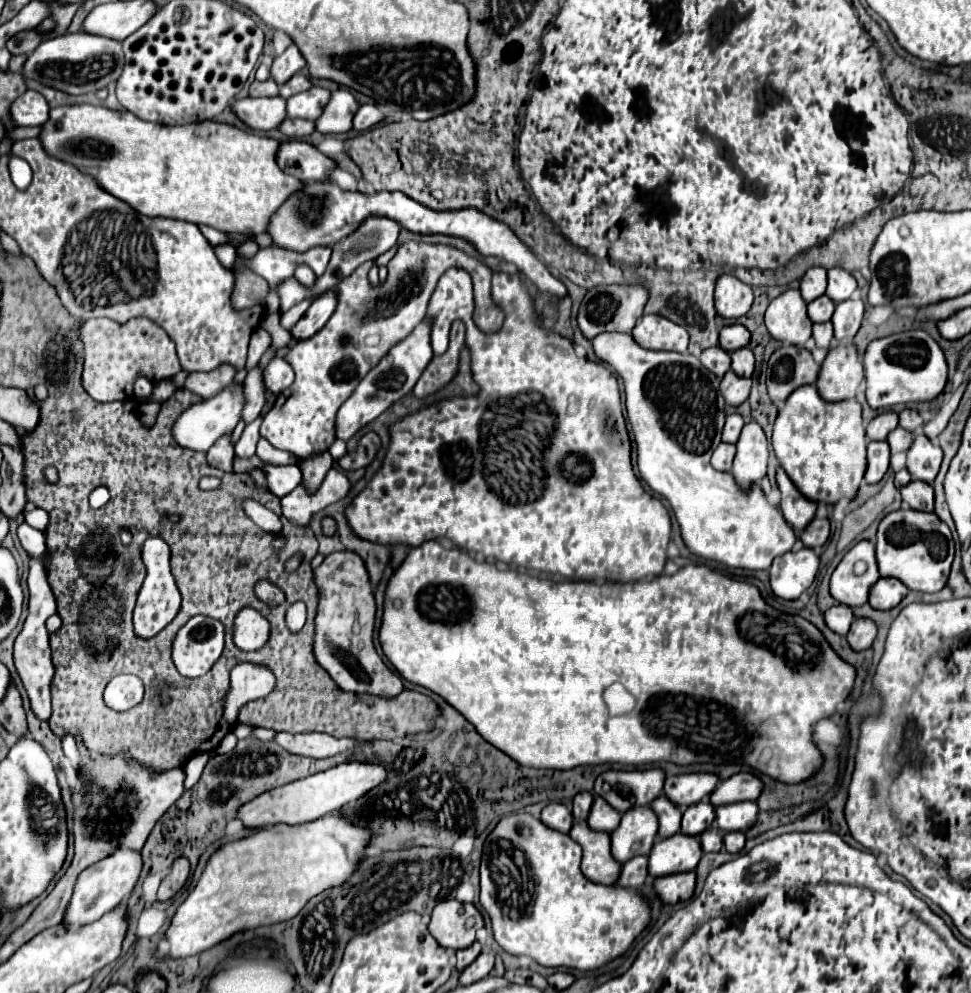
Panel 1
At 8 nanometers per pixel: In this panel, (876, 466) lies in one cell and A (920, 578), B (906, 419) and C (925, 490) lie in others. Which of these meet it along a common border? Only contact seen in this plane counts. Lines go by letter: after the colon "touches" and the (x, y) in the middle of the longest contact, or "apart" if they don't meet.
A: apart
B: apart
C: apart

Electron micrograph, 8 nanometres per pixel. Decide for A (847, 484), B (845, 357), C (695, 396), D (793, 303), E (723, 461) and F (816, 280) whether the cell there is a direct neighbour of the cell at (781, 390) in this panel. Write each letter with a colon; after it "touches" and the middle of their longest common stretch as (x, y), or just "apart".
A: touches (795, 390)
B: touches (817, 374)
C: apart
D: touches (793, 345)
E: apart
F: apart

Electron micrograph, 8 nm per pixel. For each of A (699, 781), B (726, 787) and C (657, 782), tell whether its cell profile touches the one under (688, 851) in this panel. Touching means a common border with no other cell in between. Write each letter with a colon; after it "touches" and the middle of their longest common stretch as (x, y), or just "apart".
A: apart
B: apart
C: apart

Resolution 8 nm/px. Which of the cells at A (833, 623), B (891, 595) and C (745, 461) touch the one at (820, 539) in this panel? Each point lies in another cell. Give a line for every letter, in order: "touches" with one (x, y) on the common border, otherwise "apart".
A: apart
B: apart
C: apart

